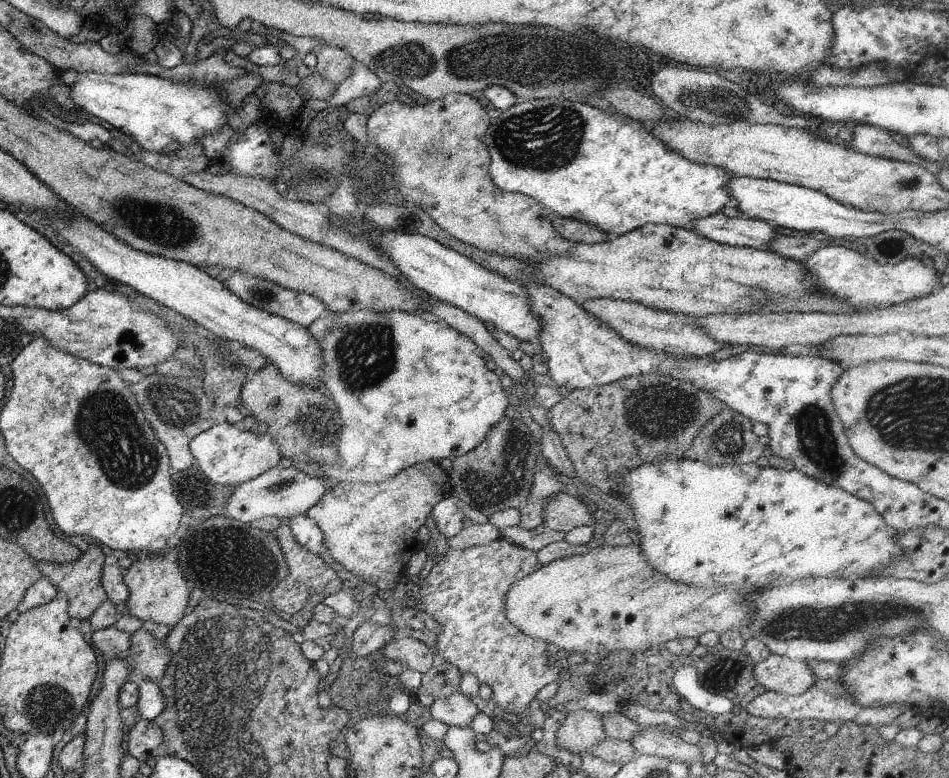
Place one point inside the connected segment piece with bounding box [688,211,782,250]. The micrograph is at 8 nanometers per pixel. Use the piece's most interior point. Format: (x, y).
(744, 232)

